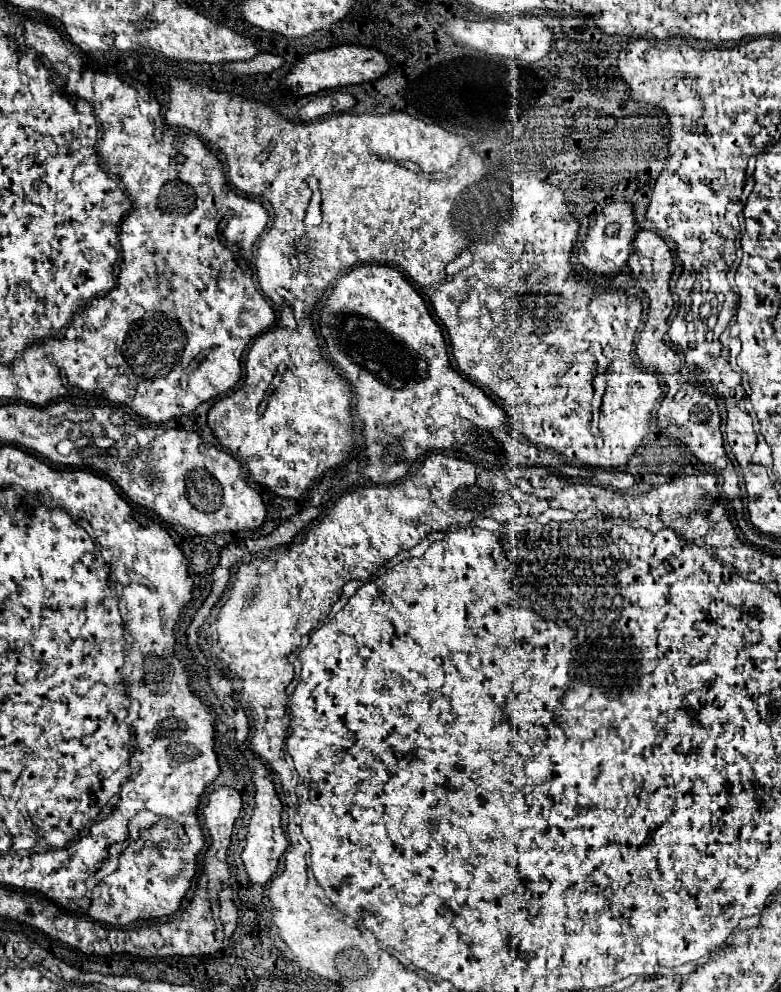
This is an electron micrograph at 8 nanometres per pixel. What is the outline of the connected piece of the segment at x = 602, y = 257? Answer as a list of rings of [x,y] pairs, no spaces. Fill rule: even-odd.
[[[615,200],[611,204],[607,204],[595,218],[595,226],[589,228],[587,240],[581,242],[579,248],[579,260],[585,268],[589,268],[591,272],[597,274],[605,274],[607,278],[617,276],[621,272],[621,268],[627,264],[627,258],[631,256],[631,244],[637,236],[637,220],[635,220],[635,210],[633,204],[629,204],[627,200]]]

